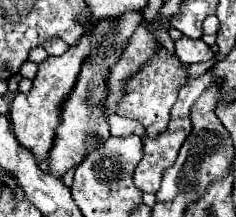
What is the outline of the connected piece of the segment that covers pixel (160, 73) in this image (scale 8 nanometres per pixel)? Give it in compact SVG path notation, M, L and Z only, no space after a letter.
M159 48L159 56L153 56L147 66L139 70L139 76L127 84L127 96L123 98L123 104L119 104L119 116L135 118L145 126L147 136L159 136L169 122L171 106L177 100L177 94L181 86L187 82L187 66L181 64L181 60L175 54L169 54L165 48Z

